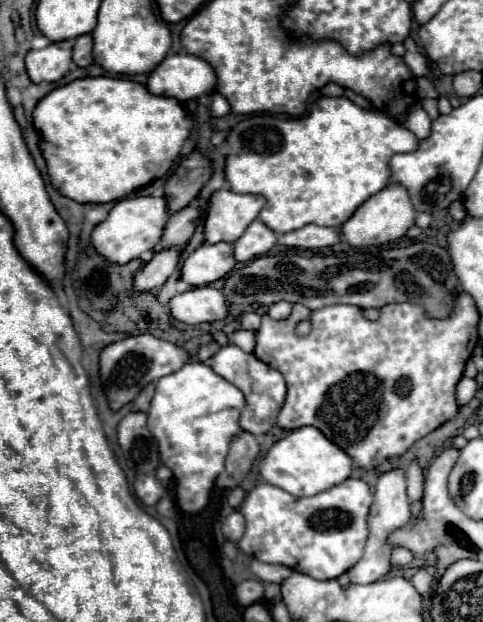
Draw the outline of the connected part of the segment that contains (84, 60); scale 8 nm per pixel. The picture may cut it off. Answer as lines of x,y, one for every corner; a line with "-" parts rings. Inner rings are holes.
90,34
78,36
78,38
74,40
72,62
74,62
76,66
88,66
88,64
92,64
92,36
90,36

